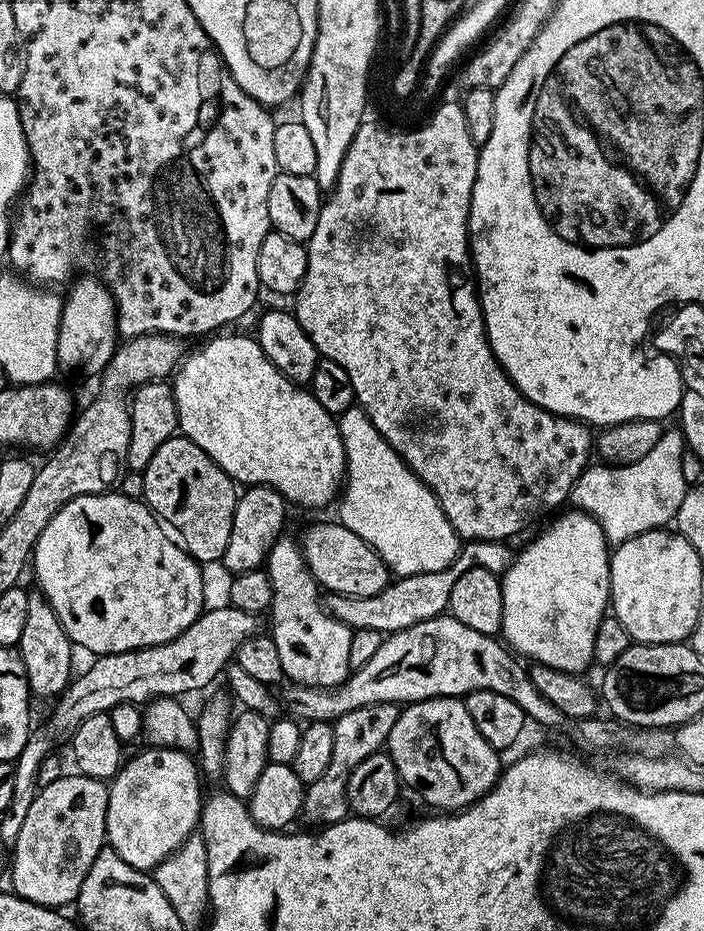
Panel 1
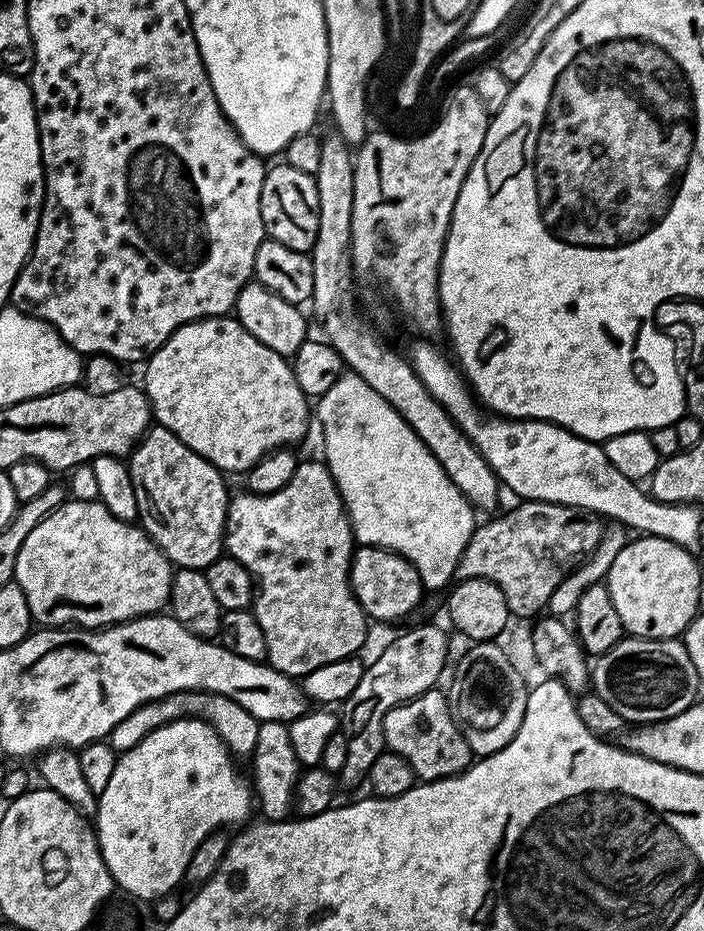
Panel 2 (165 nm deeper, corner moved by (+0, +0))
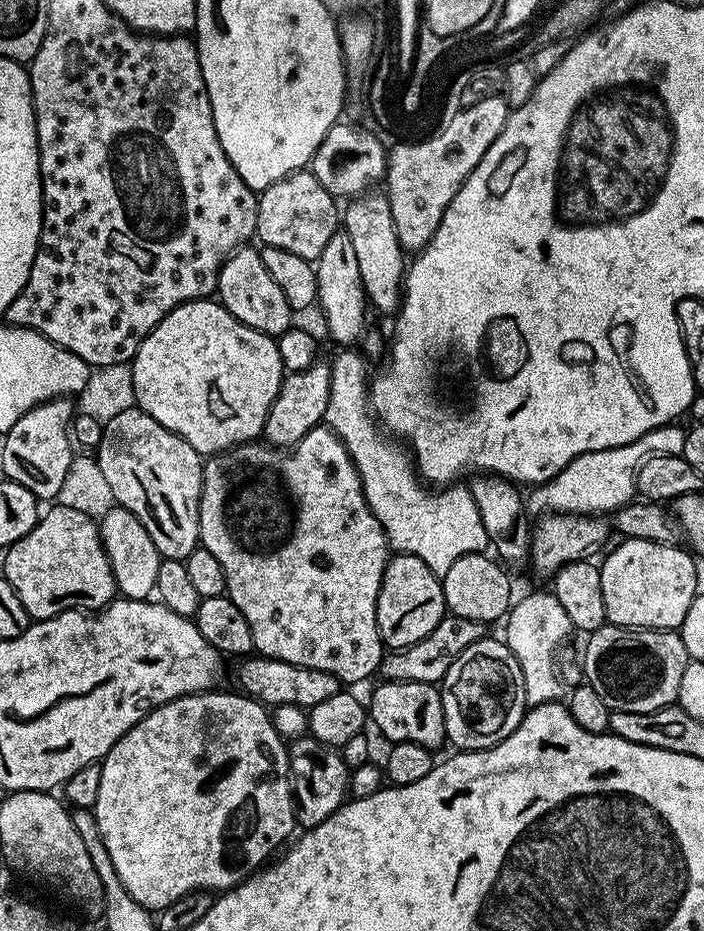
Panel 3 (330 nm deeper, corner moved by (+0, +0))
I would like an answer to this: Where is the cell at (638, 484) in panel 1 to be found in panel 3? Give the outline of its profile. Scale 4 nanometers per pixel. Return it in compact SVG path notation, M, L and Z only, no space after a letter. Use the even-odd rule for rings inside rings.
M551 594L524 596L521 600L519 597L508 609L502 627L504 627L502 633L504 643L522 666L522 682L528 704L551 704L559 701L560 676L556 673L556 647L574 632L562 602L558 602L558 598Z

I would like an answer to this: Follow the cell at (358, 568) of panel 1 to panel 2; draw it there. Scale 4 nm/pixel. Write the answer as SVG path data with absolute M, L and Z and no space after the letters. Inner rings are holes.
M357 547L352 554L350 573L352 592L358 598L365 616L369 621L400 620L407 612L412 612L426 595L426 589L418 578L418 570L406 558L397 552L388 552L385 548Z

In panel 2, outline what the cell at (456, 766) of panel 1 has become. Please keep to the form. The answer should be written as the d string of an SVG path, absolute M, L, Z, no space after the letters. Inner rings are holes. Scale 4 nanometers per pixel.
M440 690L424 692L407 704L394 705L386 714L384 743L391 751L407 758L417 777L424 782L456 776L465 772L474 760L474 754L448 708L448 697Z

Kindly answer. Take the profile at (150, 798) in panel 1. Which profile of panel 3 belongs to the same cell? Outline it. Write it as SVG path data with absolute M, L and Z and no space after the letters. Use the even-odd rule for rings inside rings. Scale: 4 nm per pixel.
M220 691L195 692L193 696L183 696L168 704L163 704L160 708L155 708L145 720L135 724L109 750L108 755L100 764L102 783L98 789L98 802L94 813L102 842L105 843L106 850L110 850L110 859L114 861L114 870L118 870L118 878L122 878L122 886L126 886L126 890L130 890L133 898L149 910L166 908L178 902L184 895L200 889L235 888L257 870L263 869L273 855L271 852L284 839L287 841L298 828L298 809L294 799L292 778L288 770L288 744L280 737L279 730L272 725L272 720L268 717L269 709L260 701L253 700L251 696L241 694L239 691L236 691L237 693Z

